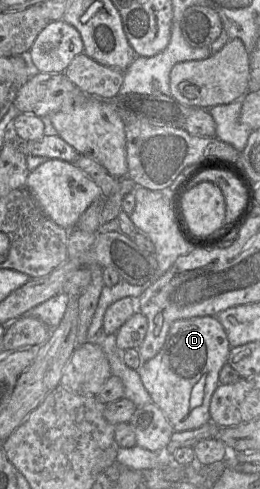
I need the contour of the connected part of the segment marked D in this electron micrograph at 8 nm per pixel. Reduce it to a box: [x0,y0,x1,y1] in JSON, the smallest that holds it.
[138,316,231,432]

